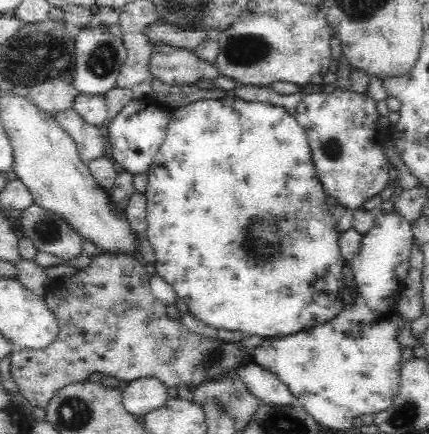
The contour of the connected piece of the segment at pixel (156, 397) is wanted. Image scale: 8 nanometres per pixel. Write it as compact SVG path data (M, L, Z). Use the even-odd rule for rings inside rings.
M139 378L128 382L121 392L122 403L129 414L143 416L166 404L167 390L158 378Z

